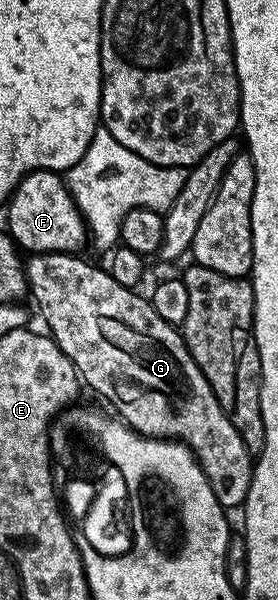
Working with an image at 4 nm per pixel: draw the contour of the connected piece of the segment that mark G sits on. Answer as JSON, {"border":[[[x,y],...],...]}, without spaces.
{"border":[[[29,254],[24,259],[23,265],[25,267],[25,277],[29,279],[28,293],[31,298],[33,294],[34,300],[37,301],[37,310],[41,313],[42,320],[45,321],[46,327],[44,326],[44,329],[49,337],[59,344],[59,348],[65,353],[67,360],[71,360],[71,364],[76,368],[82,383],[88,389],[90,386],[99,397],[106,398],[117,409],[114,410],[116,417],[120,418],[126,426],[130,426],[137,433],[143,434],[147,438],[167,438],[183,443],[197,457],[201,471],[207,476],[207,484],[211,484],[211,492],[215,492],[215,500],[219,500],[219,504],[226,508],[232,508],[232,506],[244,507],[247,488],[251,488],[254,455],[250,454],[247,444],[243,444],[239,432],[235,432],[235,424],[231,424],[231,420],[227,420],[215,392],[211,392],[211,384],[207,384],[207,376],[203,376],[199,364],[195,364],[180,329],[167,324],[167,320],[163,320],[163,316],[159,316],[159,312],[155,312],[152,301],[146,295],[144,298],[143,295],[137,294],[141,292],[138,292],[134,287],[118,284],[109,275],[108,269],[101,267],[100,270],[99,267],[84,262],[81,256],[77,254]]]}

